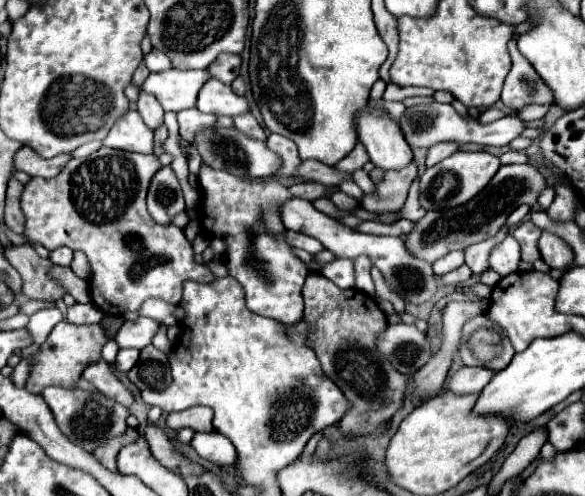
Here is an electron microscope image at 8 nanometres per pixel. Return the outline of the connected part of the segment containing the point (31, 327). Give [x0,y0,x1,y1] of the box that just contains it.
[28,307,64,345]

